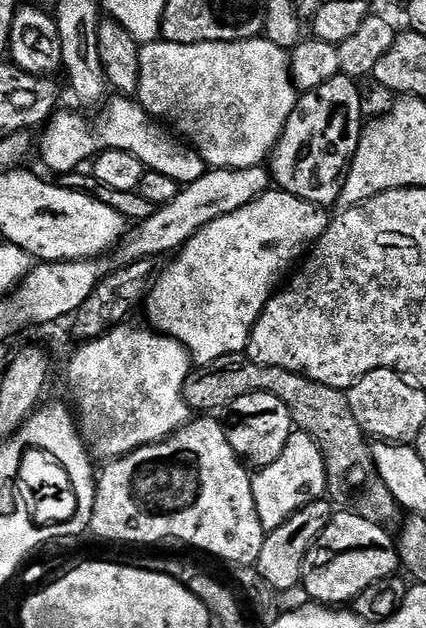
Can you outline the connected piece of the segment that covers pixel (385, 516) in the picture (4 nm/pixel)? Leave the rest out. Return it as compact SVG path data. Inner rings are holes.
M237 354L193 367L184 383L183 400L193 413L212 414L251 392L274 394L274 398L286 406L293 425L316 443L323 460L324 474L328 478L326 496L337 509L353 512L381 526L391 525L391 520L401 515L400 505L390 490L386 490L386 484L372 465L365 434L350 410L347 395L341 389L319 384L290 370L267 368Z

